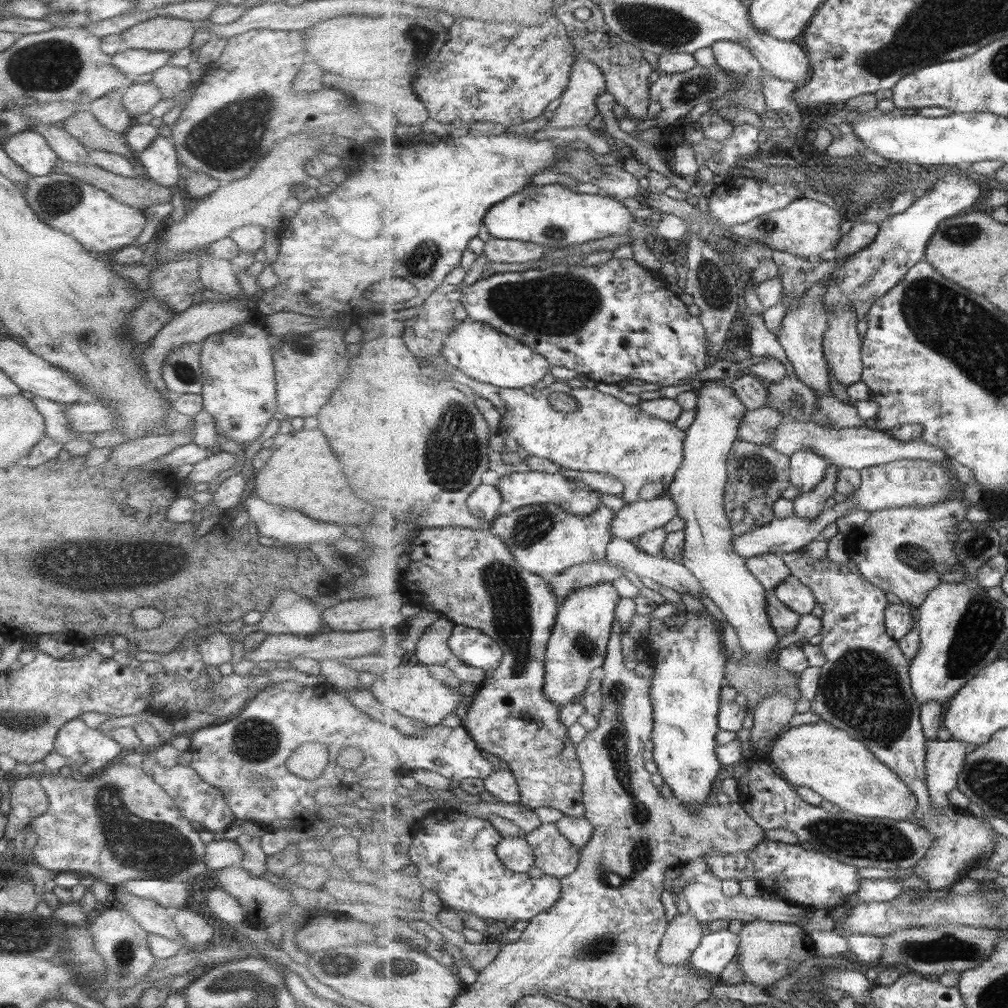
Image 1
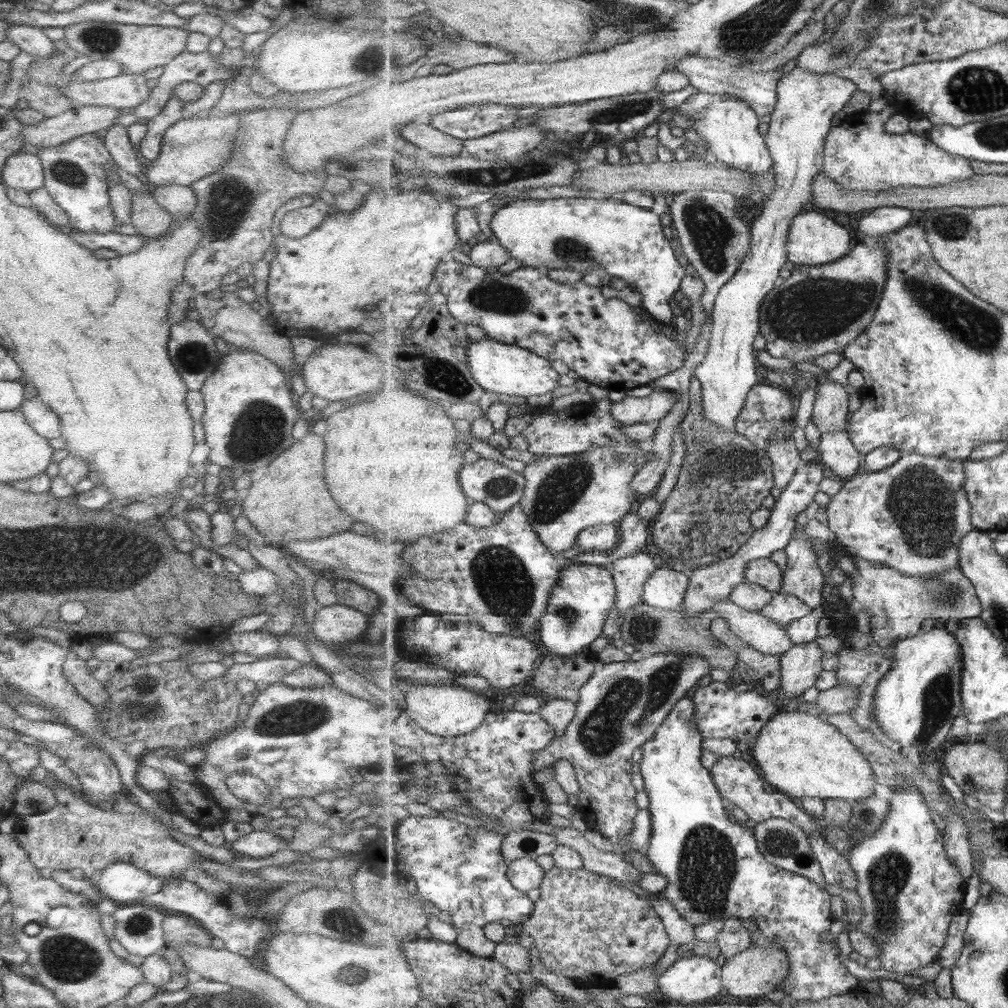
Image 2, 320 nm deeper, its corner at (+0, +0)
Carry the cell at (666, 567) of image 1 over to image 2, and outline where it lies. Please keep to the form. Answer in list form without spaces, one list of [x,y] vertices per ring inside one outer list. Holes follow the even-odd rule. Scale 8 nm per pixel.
[[[730,599],[719,601],[711,612],[727,619],[731,630],[759,652],[782,656],[795,645],[786,627],[758,612],[737,607]]]

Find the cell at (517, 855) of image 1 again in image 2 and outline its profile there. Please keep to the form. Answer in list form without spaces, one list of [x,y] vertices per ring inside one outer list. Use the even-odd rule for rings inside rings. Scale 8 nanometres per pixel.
[[[518,858],[508,865],[508,877],[521,892],[531,892],[544,883],[546,870],[533,858]]]

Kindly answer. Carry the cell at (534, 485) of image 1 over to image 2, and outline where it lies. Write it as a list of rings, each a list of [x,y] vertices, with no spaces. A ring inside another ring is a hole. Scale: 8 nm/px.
[[[480,458],[461,470],[463,493],[471,502],[485,503],[497,513],[509,513],[519,505],[525,488],[527,479],[523,472],[513,472],[497,460]]]

